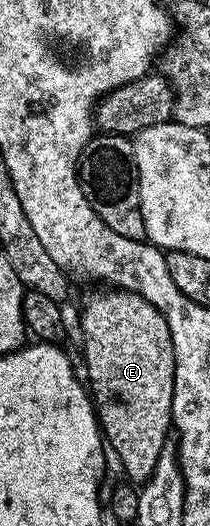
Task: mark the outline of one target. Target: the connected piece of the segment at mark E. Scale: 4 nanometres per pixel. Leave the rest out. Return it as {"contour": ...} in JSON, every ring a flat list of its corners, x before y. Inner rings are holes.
{"contour":[[100,290,104,291,90,296,80,313,87,382,98,400,100,429,111,454,116,454,133,484,143,485,154,473,173,430,174,341,166,317,150,301,133,291]]}

